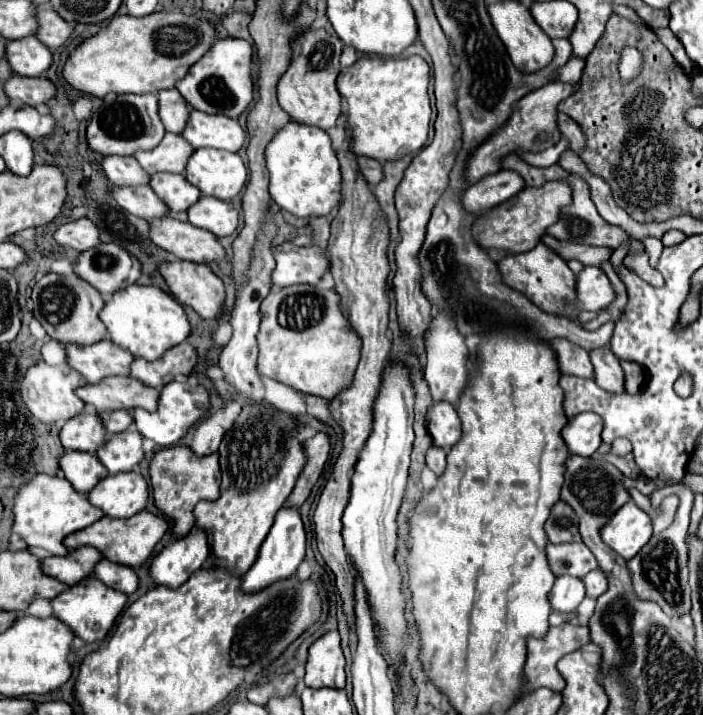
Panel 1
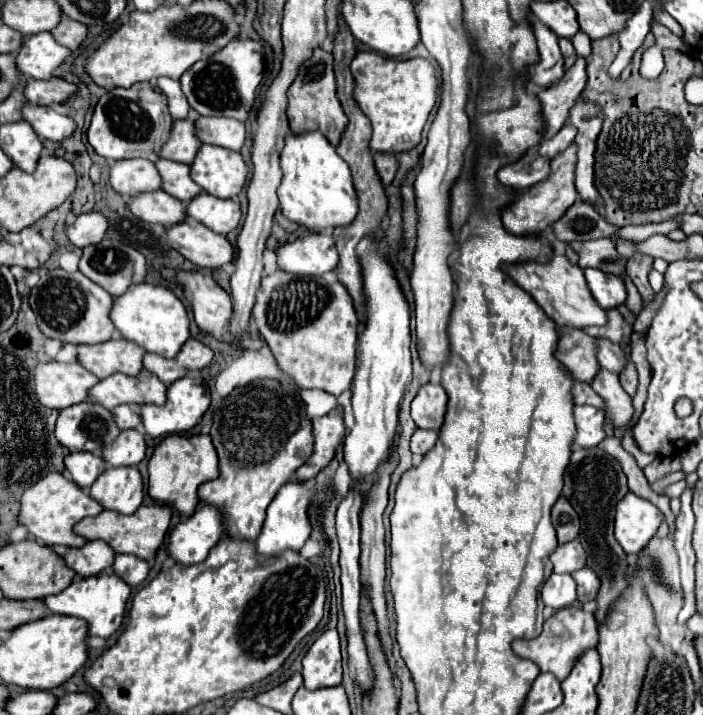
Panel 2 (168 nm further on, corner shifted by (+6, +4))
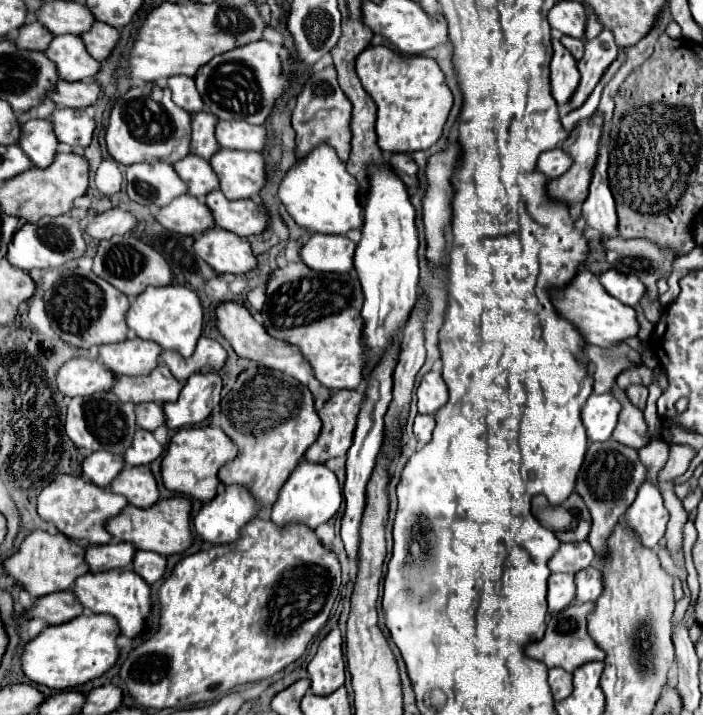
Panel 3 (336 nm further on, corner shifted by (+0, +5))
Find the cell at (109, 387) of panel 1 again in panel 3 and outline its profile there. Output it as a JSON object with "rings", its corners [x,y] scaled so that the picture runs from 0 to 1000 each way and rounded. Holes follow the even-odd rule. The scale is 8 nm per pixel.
{"rings":[[[223,512],[209,526],[166,526],[158,548],[172,562],[201,565],[201,562],[249,562],[255,557],[255,548],[260,543],[260,534],[249,531],[246,523],[238,517],[238,512]]]}

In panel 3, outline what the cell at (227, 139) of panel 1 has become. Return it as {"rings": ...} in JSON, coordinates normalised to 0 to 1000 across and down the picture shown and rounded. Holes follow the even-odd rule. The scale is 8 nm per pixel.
{"rings":[[[312,168],[306,179],[309,199],[317,207],[331,210],[374,210],[377,204],[377,179],[360,176],[349,168]]]}

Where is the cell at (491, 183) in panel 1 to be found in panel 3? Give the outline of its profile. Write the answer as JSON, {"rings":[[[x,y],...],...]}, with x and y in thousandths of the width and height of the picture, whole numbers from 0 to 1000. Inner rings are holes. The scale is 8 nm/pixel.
{"rings":[[[789,207],[789,210],[778,210],[767,218],[761,238],[775,243],[784,252],[784,249],[804,243],[809,238],[809,232],[812,232],[812,221],[798,207]]]}

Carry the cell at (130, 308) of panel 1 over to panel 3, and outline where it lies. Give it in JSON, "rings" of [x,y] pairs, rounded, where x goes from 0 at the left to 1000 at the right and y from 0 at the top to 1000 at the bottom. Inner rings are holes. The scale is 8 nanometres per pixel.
{"rings":[[[212,400],[186,422],[178,448],[183,462],[198,473],[223,478],[232,490],[249,490],[266,501],[275,495],[289,462],[289,431],[280,411],[263,400]]]}

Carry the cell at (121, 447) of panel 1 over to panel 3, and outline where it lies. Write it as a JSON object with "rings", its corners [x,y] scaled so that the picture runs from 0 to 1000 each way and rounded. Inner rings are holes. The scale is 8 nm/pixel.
{"rings":[[[195,601],[189,610],[186,624],[178,629],[175,643],[181,652],[201,652],[215,649],[226,635],[232,632],[232,624],[218,613],[212,601]]]}

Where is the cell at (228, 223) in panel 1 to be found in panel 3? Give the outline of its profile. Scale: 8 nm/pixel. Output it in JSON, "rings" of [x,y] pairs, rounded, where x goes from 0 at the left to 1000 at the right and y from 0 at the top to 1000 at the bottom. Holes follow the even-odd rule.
{"rings":[[[306,266],[294,271],[292,285],[306,305],[306,313],[337,330],[368,327],[380,319],[383,299],[360,280],[323,280],[314,266]]]}

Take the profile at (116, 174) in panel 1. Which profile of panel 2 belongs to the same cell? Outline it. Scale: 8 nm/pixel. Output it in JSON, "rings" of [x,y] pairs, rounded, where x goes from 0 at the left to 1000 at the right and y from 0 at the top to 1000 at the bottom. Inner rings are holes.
{"rings":[[[178,222],[164,225],[158,234],[158,259],[161,264],[181,278],[195,276],[206,267],[229,264],[229,245],[223,234],[209,222]]]}

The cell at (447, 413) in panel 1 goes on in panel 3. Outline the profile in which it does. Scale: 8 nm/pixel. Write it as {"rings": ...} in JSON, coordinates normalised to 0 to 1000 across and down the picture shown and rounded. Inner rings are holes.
{"rings":[[[613,517],[602,526],[596,543],[593,543],[593,571],[596,579],[619,579],[627,568],[636,565],[636,540],[627,529],[627,520]]]}

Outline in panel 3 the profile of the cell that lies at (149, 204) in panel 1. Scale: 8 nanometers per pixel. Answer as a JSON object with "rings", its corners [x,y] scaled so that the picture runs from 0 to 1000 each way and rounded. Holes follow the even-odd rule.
{"rings":[[[266,271],[246,277],[240,288],[232,288],[220,297],[220,308],[252,327],[263,330],[277,330],[294,322],[294,316],[306,316],[300,310],[300,299],[294,299],[294,291],[289,288],[286,280],[272,277]]]}

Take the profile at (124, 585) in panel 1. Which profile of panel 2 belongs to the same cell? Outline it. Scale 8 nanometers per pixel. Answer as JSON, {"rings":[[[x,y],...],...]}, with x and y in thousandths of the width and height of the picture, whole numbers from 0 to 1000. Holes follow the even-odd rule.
{"rings":[[[166,776],[164,787],[161,787],[164,801],[186,821],[195,821],[198,815],[206,813],[206,807],[212,804],[215,790],[209,785],[201,785],[192,776]]]}

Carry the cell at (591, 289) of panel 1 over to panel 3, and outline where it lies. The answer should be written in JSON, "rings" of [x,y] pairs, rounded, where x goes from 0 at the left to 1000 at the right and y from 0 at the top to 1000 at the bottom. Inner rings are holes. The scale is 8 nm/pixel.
{"rings":[[[863,378],[852,386],[852,394],[858,394],[858,403],[872,414],[878,417],[881,422],[892,425],[892,428],[906,428],[915,408],[917,408],[917,400],[915,394],[909,394],[906,386],[895,383],[881,383],[875,378]]]}

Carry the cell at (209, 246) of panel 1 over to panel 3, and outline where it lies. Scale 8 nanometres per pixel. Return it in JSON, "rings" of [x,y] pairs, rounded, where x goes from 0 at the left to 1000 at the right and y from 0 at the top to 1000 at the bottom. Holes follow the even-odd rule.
{"rings":[[[297,319],[277,333],[277,352],[312,383],[349,383],[363,375],[351,333],[329,327],[317,319]]]}

